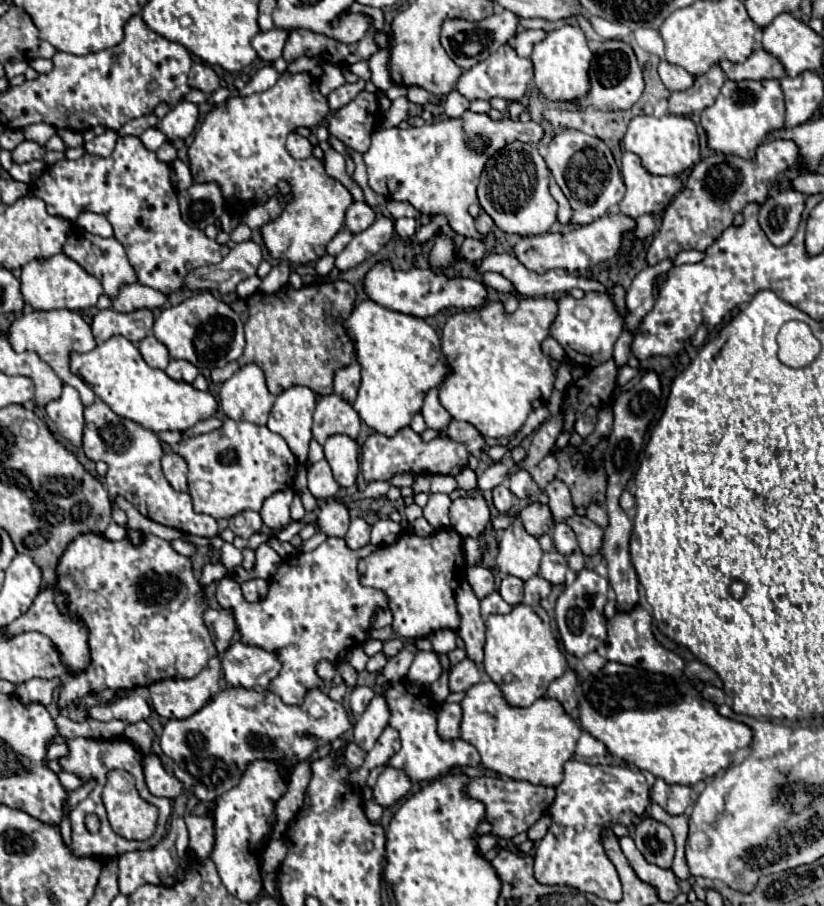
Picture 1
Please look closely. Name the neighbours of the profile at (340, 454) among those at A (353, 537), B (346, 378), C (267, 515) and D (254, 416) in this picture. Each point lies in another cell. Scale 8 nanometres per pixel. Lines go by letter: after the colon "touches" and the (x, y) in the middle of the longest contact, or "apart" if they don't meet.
A: apart
B: apart
C: apart
D: apart

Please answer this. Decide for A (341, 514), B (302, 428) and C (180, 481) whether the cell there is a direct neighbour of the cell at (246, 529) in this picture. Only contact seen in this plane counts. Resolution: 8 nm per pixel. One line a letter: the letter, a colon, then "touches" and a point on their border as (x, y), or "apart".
A: apart
B: apart
C: apart

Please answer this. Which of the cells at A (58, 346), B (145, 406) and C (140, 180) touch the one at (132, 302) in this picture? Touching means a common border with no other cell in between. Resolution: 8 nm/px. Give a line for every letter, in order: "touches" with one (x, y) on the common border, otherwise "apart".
A: apart
B: apart
C: touches (152, 288)

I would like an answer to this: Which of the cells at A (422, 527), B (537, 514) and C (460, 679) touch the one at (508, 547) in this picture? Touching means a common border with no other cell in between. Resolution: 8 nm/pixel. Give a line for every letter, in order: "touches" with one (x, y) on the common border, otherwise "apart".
A: apart
B: touches (525, 527)
C: apart

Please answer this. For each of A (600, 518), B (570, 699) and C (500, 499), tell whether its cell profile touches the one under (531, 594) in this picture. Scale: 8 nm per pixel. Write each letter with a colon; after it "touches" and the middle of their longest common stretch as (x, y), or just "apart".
A: apart
B: apart
C: apart

